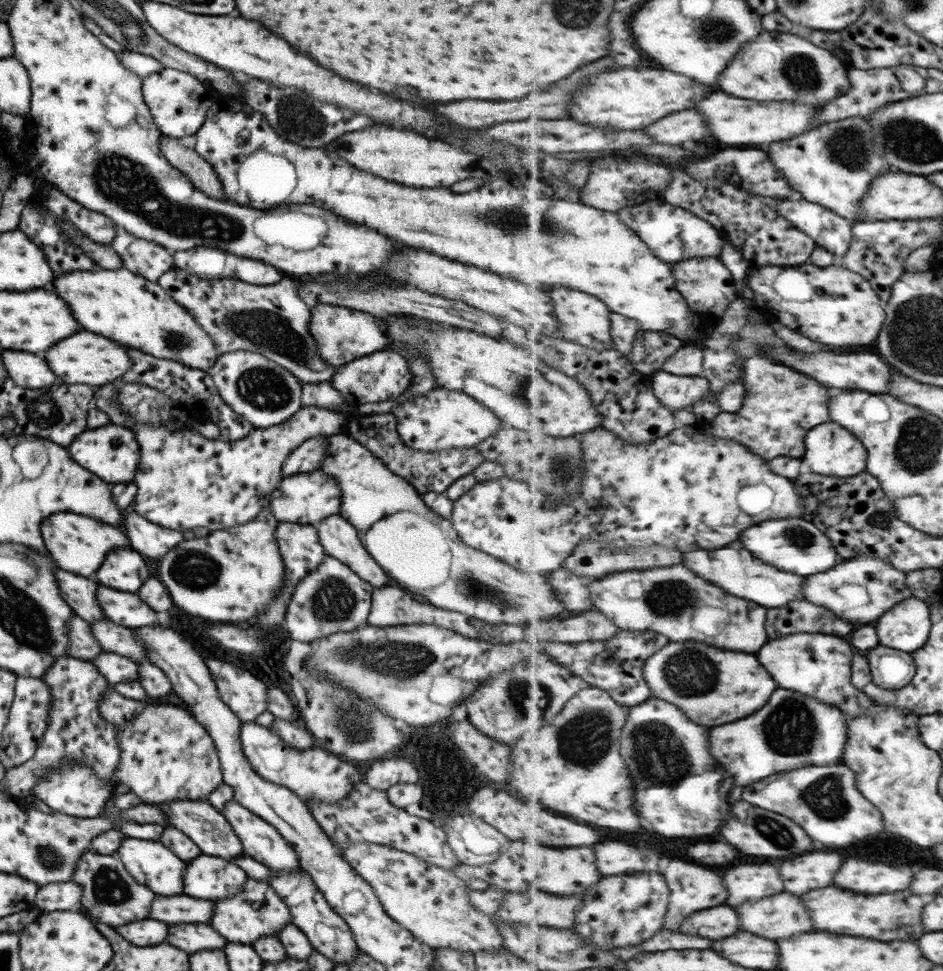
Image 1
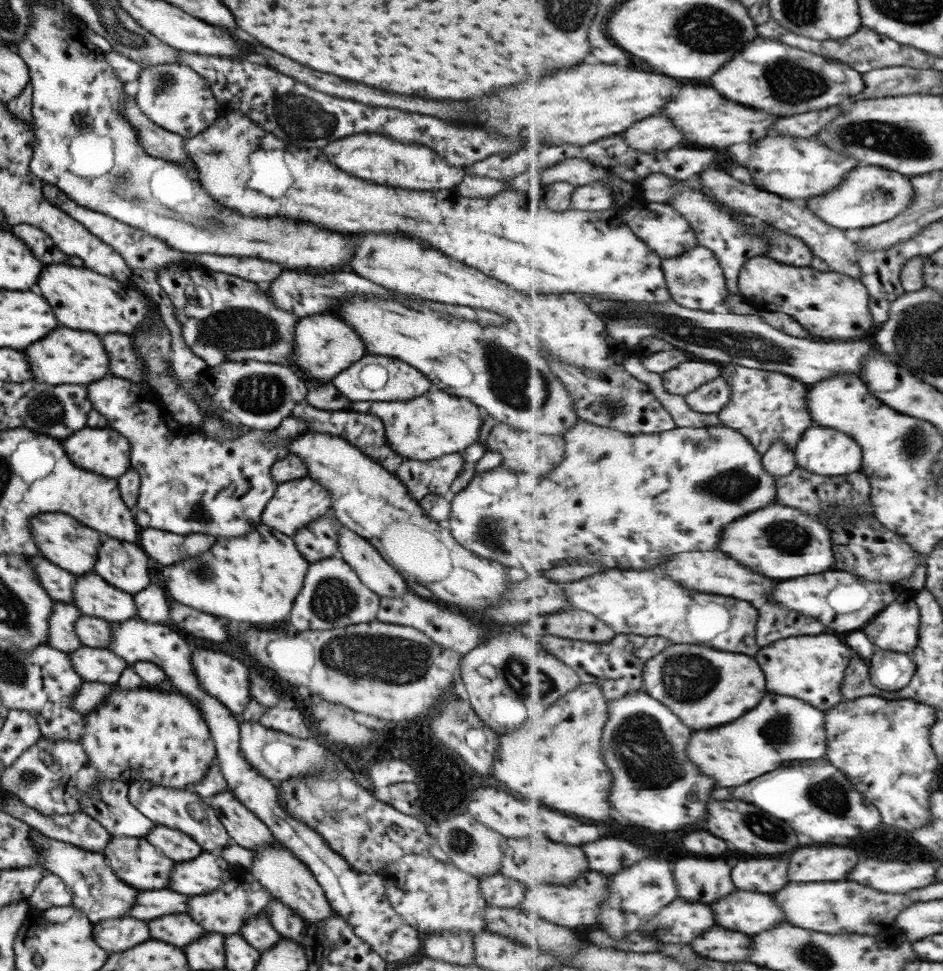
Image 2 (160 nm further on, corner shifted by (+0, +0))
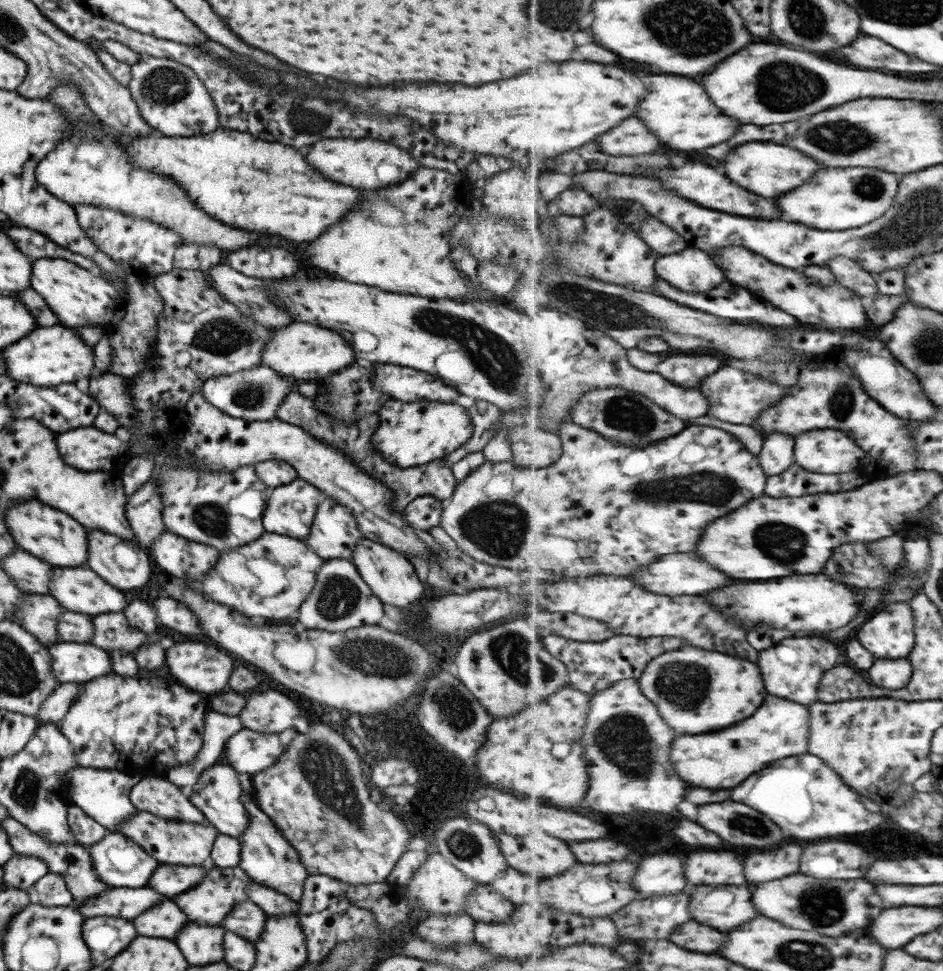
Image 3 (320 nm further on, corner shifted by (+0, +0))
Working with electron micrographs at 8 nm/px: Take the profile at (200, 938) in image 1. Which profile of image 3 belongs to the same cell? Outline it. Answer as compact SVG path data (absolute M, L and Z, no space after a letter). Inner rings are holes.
M159 900L149 910L141 912L133 920L135 932L139 936L153 936L153 938L173 938L179 928L187 922L185 914L169 900Z

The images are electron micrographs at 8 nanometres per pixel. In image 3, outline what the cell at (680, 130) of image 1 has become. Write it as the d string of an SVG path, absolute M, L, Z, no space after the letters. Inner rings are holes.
M629 118L625 124L613 128L613 132L605 132L601 140L595 140L603 152L613 156L635 156L635 154L651 154L661 148L655 134L651 134L639 118Z

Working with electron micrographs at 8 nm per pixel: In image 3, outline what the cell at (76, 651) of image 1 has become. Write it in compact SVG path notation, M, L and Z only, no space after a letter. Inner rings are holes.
M25 593L13 611L21 627L32 634L41 644L49 646L58 640L56 620L63 608L54 598L47 595Z

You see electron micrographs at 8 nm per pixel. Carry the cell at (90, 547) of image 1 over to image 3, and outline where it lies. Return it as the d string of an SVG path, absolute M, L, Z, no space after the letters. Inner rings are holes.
M21 500L9 505L4 512L4 524L15 544L53 566L69 567L85 564L87 556L86 528L64 512L53 510L39 500Z

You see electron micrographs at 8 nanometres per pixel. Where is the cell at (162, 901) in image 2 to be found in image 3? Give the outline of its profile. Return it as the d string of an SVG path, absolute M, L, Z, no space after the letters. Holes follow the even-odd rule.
M111 888L109 892L103 891L103 894L96 898L87 900L80 907L75 908L84 918L93 916L121 916L131 920L133 916L139 916L141 910L151 908L153 900L159 902L163 898L161 894L149 890L149 888Z

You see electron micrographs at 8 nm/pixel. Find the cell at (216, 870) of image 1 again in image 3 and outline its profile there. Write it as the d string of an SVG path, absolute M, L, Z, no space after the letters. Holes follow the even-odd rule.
M205 864L201 868L199 866L157 866L153 876L149 876L147 888L165 896L179 894L183 890L189 890L195 882L199 882L201 876L205 874L205 868L207 868Z

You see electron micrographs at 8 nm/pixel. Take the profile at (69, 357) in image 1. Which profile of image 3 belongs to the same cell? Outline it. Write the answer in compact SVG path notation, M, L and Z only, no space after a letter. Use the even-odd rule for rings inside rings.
M51 326L51 328L37 328L29 336L5 346L1 350L5 374L17 382L27 382L33 386L57 386L61 382L75 382L79 378L89 376L89 370L93 366L93 354L91 348L85 346L73 330Z

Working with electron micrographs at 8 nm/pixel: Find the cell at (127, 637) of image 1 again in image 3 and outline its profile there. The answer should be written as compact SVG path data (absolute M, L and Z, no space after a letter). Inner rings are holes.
M64 610L56 620L58 640L68 643L89 643L93 625L89 615Z

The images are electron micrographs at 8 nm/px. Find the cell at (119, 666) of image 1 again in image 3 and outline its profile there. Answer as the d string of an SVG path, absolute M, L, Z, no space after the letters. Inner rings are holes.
M57 641L47 647L53 677L59 684L83 683L112 673L108 652L90 642Z

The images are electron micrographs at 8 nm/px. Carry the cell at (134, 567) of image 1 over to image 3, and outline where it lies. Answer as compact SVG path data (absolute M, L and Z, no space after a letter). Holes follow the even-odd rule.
M86 529L86 540L87 552L89 552L87 566L97 576L101 576L109 586L125 591L153 582L147 552L137 546L133 540L122 539L97 529ZM115 544L125 544L127 548L131 548L131 552L137 556L137 564L134 568L129 568L129 570L121 568L113 560Z

